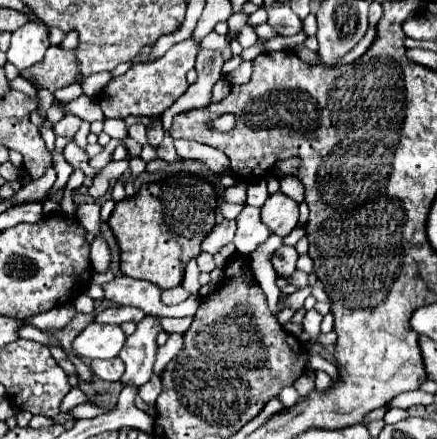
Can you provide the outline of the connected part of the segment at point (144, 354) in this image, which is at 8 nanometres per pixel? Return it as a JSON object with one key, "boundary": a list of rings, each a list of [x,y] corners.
{"boundary":[[[144,317],[138,323],[134,335],[128,337],[120,359],[126,363],[126,371],[120,379],[122,385],[132,385],[140,389],[152,377],[152,367],[156,361],[156,337],[162,331],[158,317]]]}

